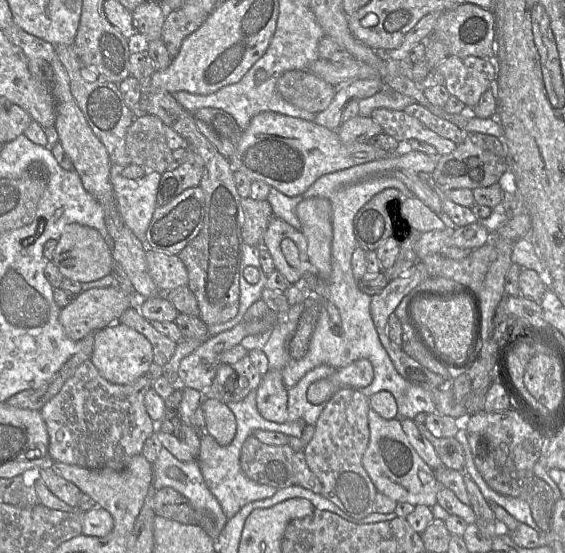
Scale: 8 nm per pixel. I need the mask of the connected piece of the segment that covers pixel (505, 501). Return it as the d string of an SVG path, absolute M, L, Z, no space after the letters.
M460 428L455 438L461 443L464 450L464 470L471 476L479 487L481 493L488 502L494 502L504 508L509 514L515 517L520 523L525 523L536 531L542 531L534 521L529 504L522 499L502 495L491 489L474 463L471 447L469 445L466 431Z

